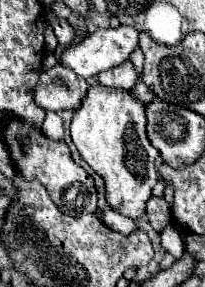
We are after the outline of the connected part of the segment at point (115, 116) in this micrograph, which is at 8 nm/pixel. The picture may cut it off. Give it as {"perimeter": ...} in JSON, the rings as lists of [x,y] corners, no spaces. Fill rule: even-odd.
{"perimeter":[[[100,83],[90,85],[82,107],[72,117],[70,135],[84,161],[104,179],[108,205],[134,221],[142,219],[146,215],[146,203],[152,197],[152,187],[158,181],[154,167],[158,151],[146,137],[144,103],[130,91],[108,89]]]}

